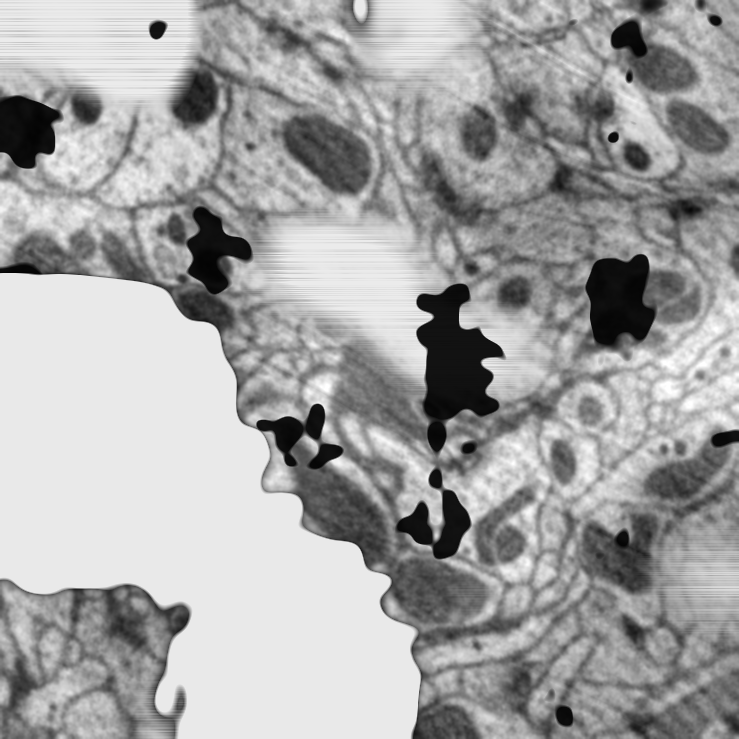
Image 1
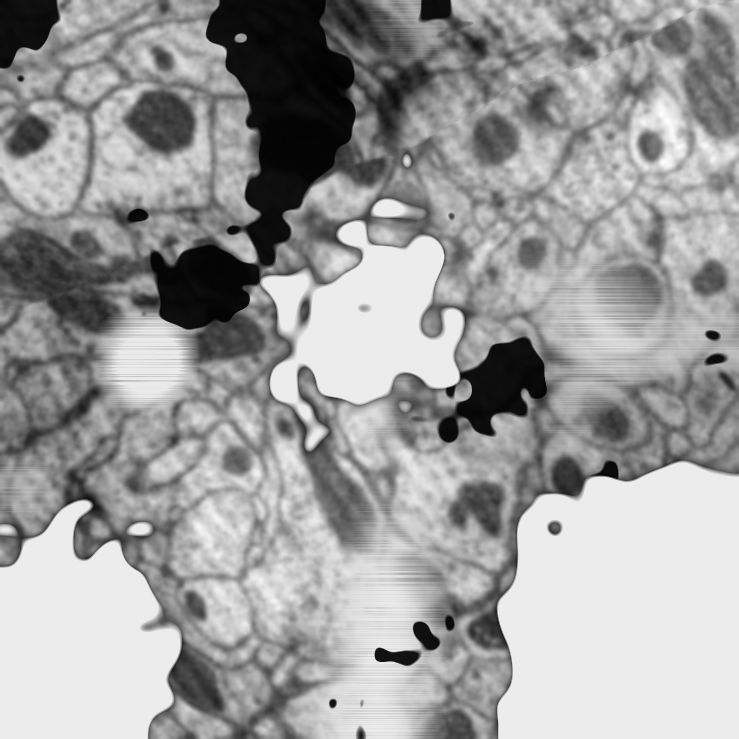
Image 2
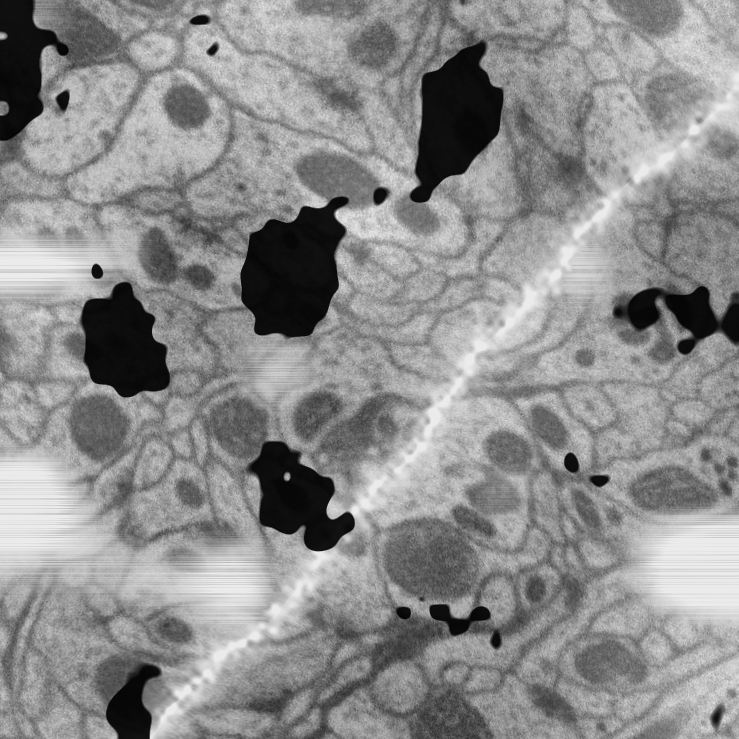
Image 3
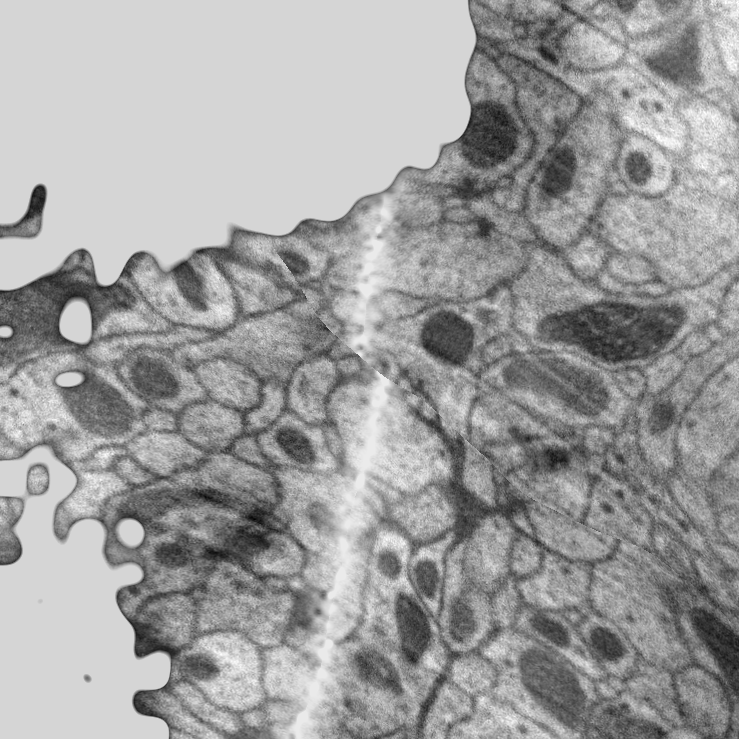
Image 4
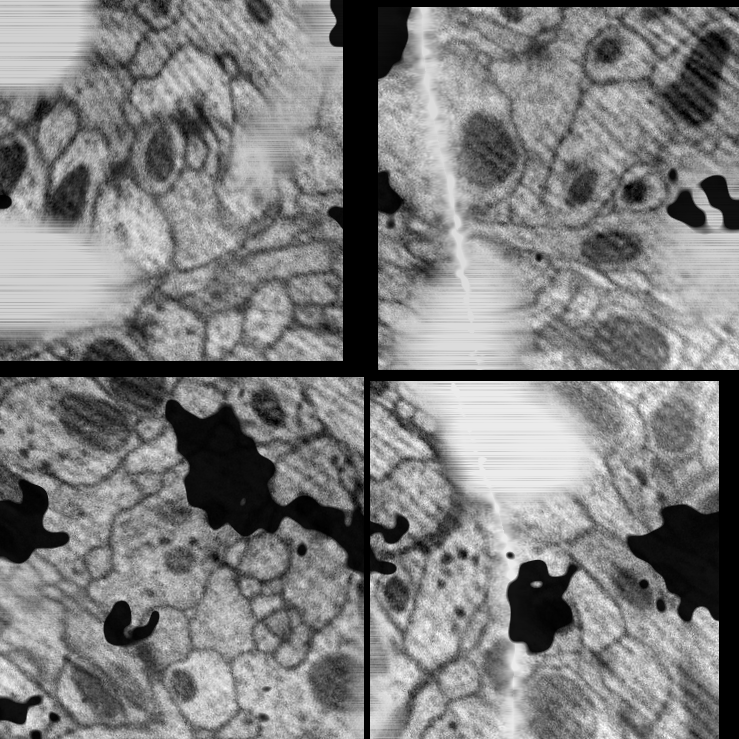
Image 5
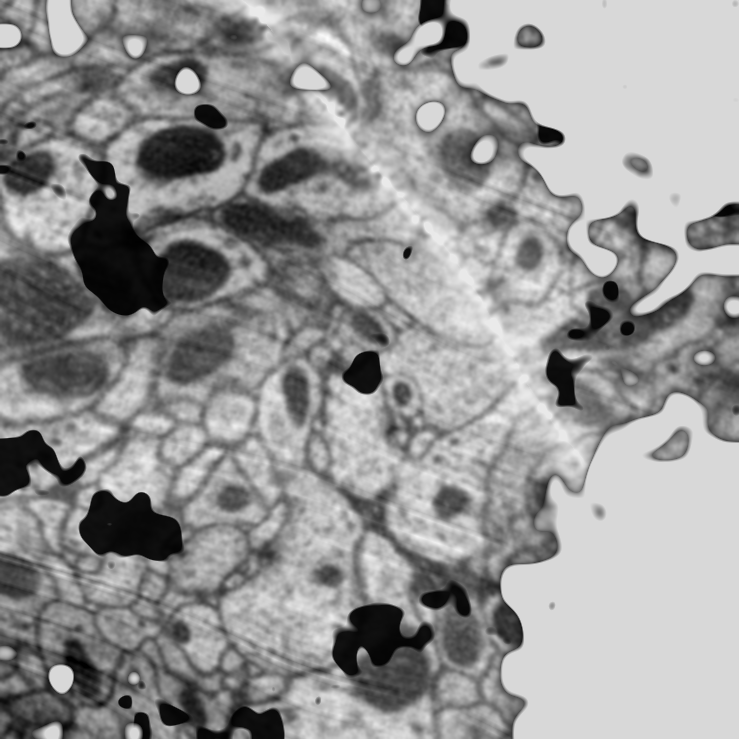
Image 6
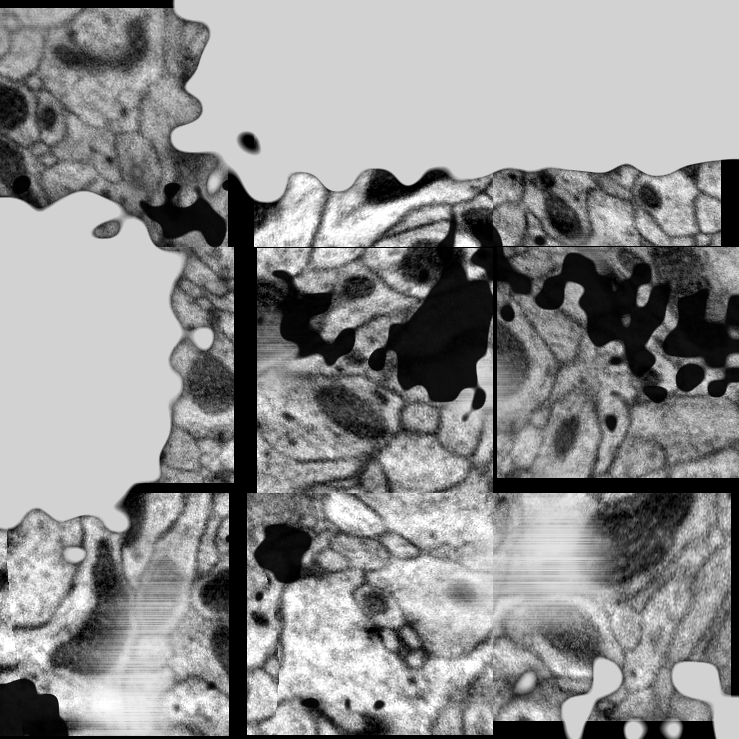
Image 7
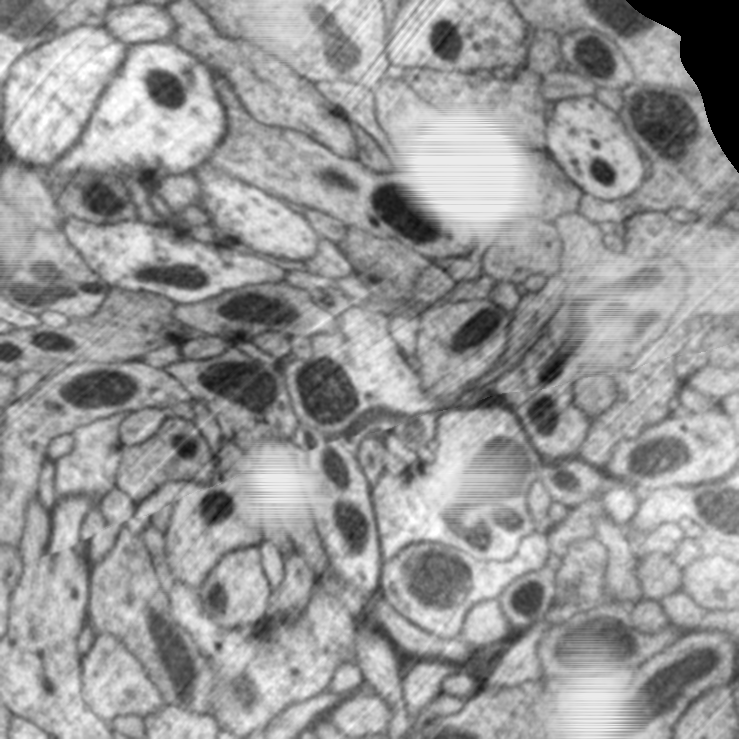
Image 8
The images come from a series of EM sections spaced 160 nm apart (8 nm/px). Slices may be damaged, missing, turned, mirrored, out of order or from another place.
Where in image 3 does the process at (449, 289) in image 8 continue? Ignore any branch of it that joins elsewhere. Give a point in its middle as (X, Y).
(424, 287)

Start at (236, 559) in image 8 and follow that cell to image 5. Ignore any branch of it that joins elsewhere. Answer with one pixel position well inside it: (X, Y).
(203, 687)

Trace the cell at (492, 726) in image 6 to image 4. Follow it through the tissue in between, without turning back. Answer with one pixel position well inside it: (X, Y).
(449, 704)

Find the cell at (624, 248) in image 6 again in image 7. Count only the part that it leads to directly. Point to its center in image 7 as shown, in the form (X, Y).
(633, 459)

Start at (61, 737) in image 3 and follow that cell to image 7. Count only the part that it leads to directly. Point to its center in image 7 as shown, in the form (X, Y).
(555, 183)

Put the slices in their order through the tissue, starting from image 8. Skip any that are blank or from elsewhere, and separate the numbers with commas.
8, 3, 1, 2, 6, 7, 4, 5

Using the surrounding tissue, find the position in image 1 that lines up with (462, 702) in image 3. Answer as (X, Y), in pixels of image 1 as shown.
(459, 719)

